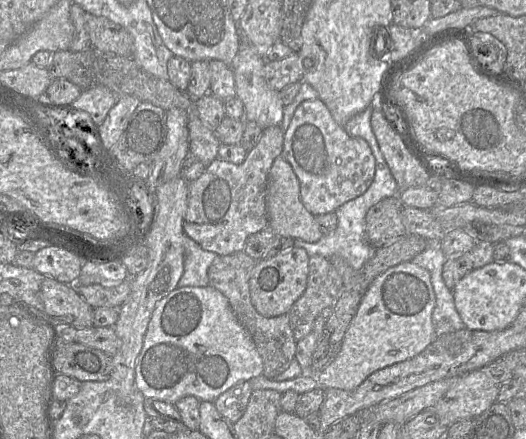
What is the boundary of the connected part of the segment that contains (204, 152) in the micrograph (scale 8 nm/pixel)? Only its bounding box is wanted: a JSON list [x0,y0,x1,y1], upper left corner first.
[187,109,220,167]

